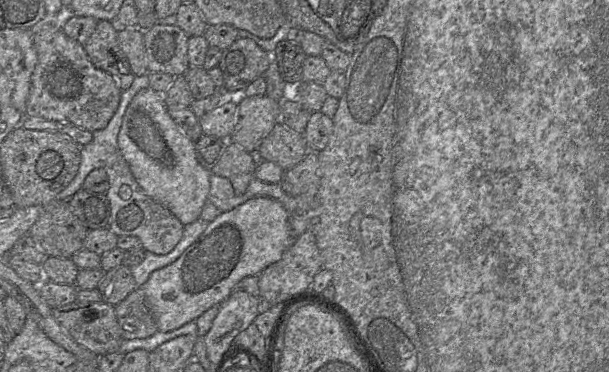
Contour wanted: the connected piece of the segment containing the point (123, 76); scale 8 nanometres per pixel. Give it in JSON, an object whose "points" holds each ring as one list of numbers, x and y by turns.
{"points":[[98,21,83,46,93,65,111,74,122,91,131,86,136,76,119,45,118,25,115,21]]}

